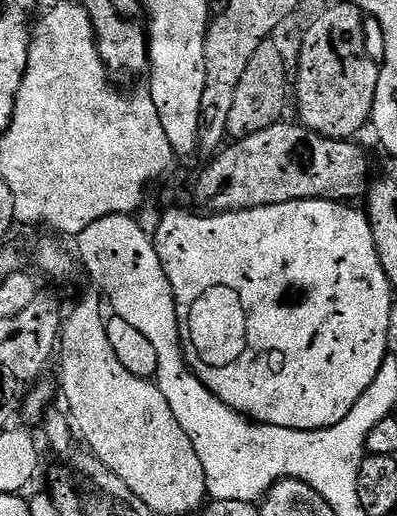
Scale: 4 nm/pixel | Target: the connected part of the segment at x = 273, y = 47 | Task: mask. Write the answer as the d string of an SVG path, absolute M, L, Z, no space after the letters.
M270 39L263 42L259 51L251 55L251 63L243 71L239 79L239 87L235 87L235 99L231 99L231 111L224 114L225 133L233 139L240 139L247 135L255 135L255 131L263 131L267 127L278 124L282 120L281 112L285 109L285 89L287 93L287 81L285 85L285 57L281 49L276 45L276 40Z

